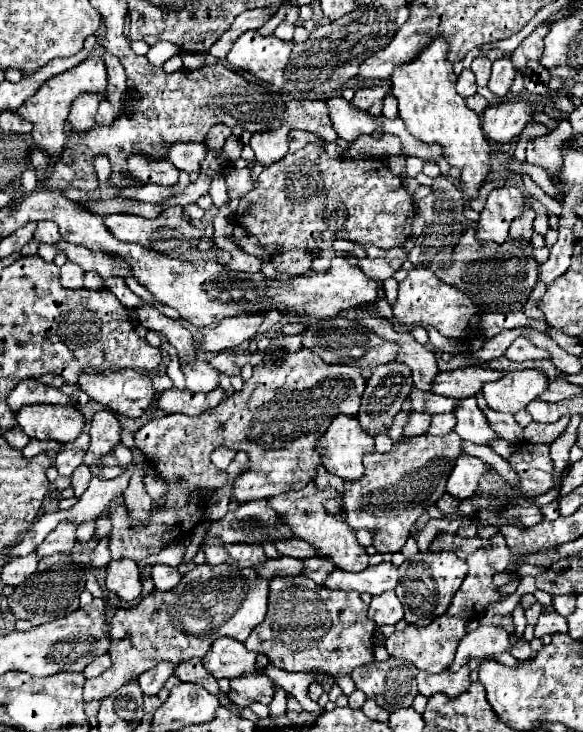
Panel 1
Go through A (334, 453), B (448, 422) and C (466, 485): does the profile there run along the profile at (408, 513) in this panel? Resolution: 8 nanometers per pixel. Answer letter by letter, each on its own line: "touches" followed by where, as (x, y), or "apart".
A: touches (362, 465)
B: touches (439, 435)
C: touches (450, 472)

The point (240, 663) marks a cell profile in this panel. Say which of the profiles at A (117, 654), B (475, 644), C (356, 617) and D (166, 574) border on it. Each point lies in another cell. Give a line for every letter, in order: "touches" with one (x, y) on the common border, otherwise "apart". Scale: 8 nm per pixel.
A: touches (220, 638)
B: apart
C: touches (248, 648)
D: apart

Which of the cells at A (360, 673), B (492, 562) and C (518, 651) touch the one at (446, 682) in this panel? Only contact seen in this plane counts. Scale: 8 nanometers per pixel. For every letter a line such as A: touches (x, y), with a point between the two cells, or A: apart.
A: touches (416, 682)
B: touches (433, 673)
C: apart

